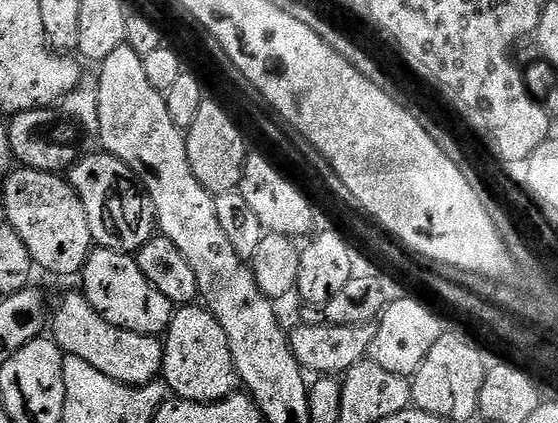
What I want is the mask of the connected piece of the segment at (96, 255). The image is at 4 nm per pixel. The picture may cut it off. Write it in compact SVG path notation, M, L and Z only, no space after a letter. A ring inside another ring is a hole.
M92 248L81 274L83 286L81 292L87 301L105 319L105 323L113 323L113 327L121 327L129 331L144 333L150 337L166 334L173 306L145 275L141 275L138 260L132 254L118 253L112 249Z

